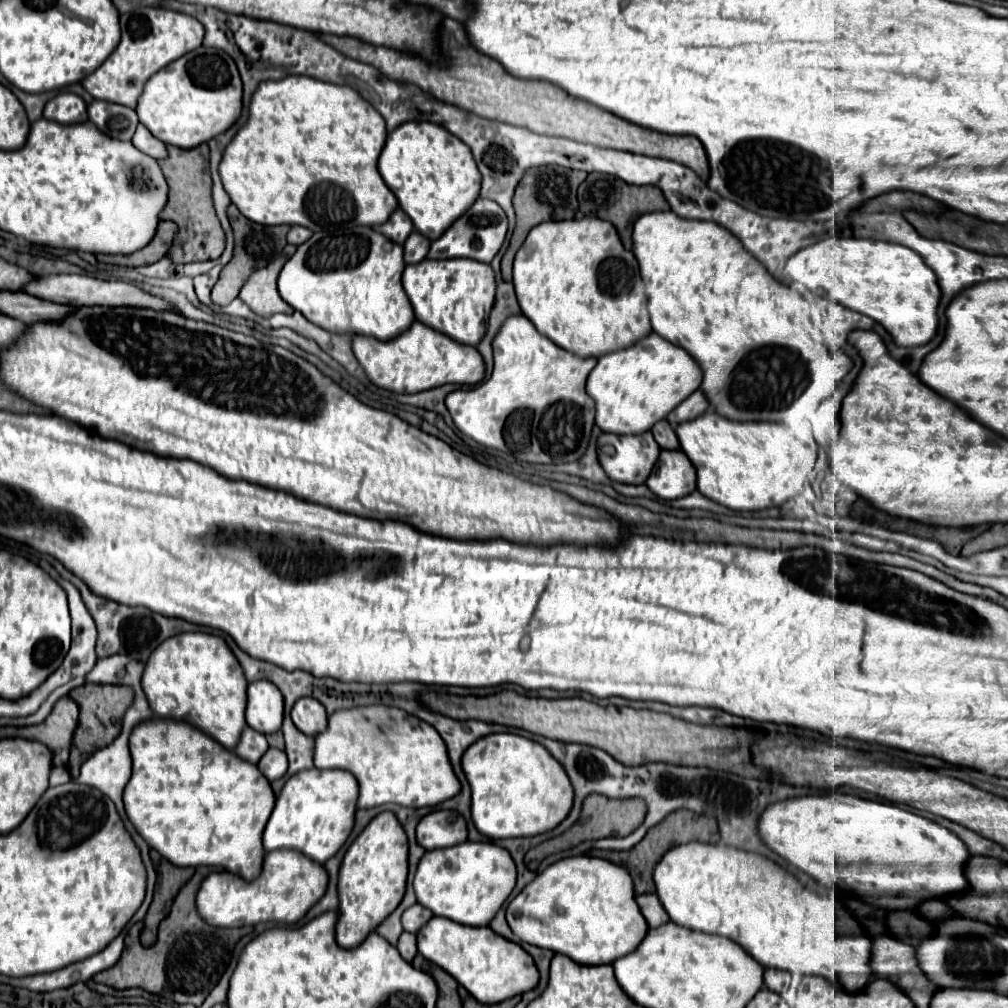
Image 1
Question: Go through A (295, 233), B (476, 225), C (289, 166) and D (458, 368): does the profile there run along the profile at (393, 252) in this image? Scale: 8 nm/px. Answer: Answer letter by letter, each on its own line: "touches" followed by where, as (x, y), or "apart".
A: touches (306, 240)
B: apart
C: touches (360, 225)
D: touches (383, 340)

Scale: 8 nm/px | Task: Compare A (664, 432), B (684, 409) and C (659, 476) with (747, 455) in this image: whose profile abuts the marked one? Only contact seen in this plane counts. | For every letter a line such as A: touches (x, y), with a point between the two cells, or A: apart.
A: touches (677, 438)
B: touches (693, 418)
C: touches (693, 466)

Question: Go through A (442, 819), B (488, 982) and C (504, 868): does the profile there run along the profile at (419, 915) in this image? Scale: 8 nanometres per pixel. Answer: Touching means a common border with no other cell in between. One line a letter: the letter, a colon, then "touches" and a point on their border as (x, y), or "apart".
A: apart
B: touches (424, 924)
C: touches (426, 907)

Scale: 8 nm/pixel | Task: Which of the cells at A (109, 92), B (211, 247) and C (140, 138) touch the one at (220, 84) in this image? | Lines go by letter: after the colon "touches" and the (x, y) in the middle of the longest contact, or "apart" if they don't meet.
A: touches (162, 68)
B: touches (186, 148)
C: touches (153, 134)

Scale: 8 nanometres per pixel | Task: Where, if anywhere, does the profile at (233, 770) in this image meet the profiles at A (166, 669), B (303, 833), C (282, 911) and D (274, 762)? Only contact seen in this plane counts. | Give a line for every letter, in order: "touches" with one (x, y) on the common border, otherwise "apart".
A: touches (197, 728)
B: touches (266, 824)
C: touches (242, 876)
D: touches (262, 773)

